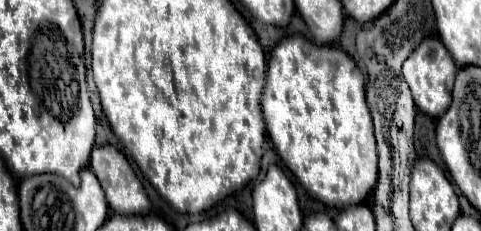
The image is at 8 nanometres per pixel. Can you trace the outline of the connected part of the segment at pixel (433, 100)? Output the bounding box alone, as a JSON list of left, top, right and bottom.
[402,37,456,117]

